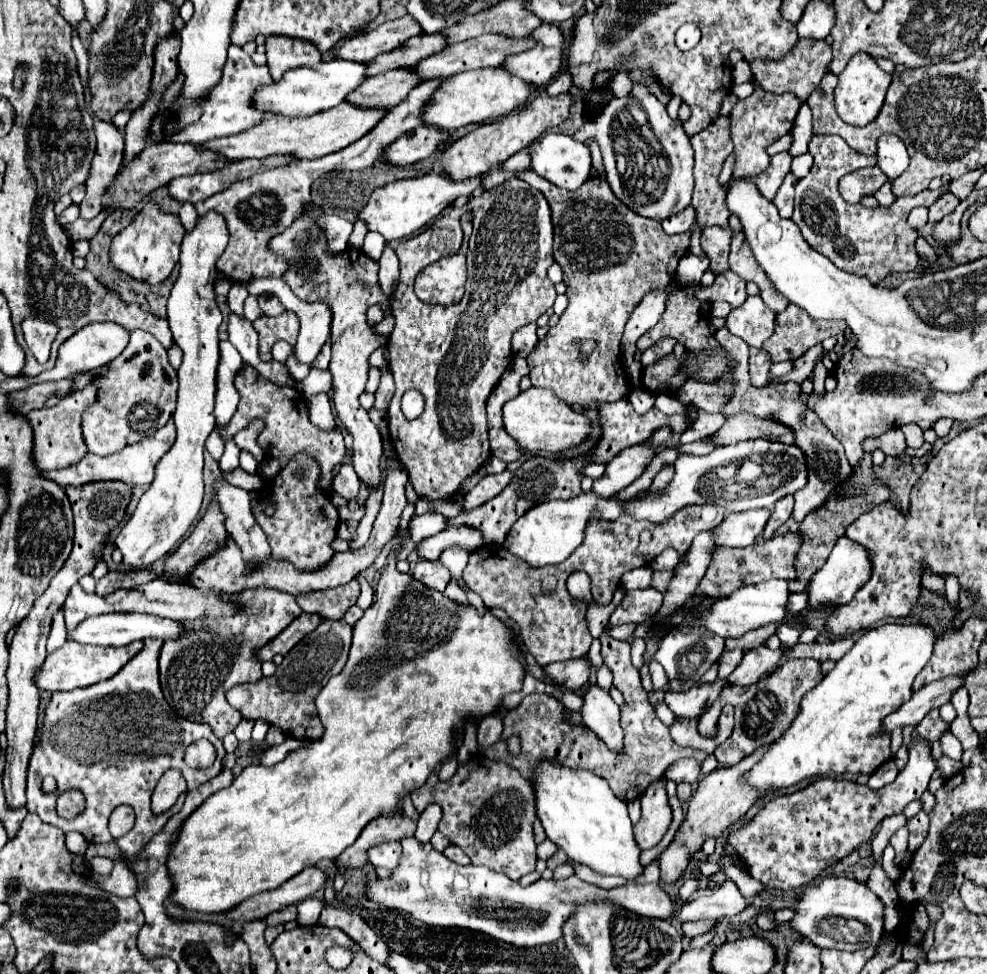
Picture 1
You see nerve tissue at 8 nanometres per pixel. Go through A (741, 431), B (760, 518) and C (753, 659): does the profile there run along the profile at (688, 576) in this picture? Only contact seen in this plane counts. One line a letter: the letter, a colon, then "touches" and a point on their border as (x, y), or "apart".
A: apart
B: touches (712, 538)
C: apart

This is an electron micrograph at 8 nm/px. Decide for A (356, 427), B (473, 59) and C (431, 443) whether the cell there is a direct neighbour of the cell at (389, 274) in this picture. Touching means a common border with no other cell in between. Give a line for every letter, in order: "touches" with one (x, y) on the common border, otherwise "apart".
A: touches (378, 280)
B: apart
C: touches (399, 272)

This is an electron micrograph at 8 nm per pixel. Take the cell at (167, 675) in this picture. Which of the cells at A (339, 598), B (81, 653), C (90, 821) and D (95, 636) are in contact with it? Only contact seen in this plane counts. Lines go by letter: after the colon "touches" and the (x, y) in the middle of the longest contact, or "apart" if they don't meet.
A: touches (298, 604)
B: apart
C: touches (172, 708)
D: touches (174, 639)

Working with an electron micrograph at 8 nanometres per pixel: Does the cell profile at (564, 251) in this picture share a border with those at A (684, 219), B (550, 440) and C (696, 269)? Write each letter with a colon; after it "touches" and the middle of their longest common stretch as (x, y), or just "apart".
A: touches (670, 234)
B: touches (555, 393)
C: touches (676, 265)

